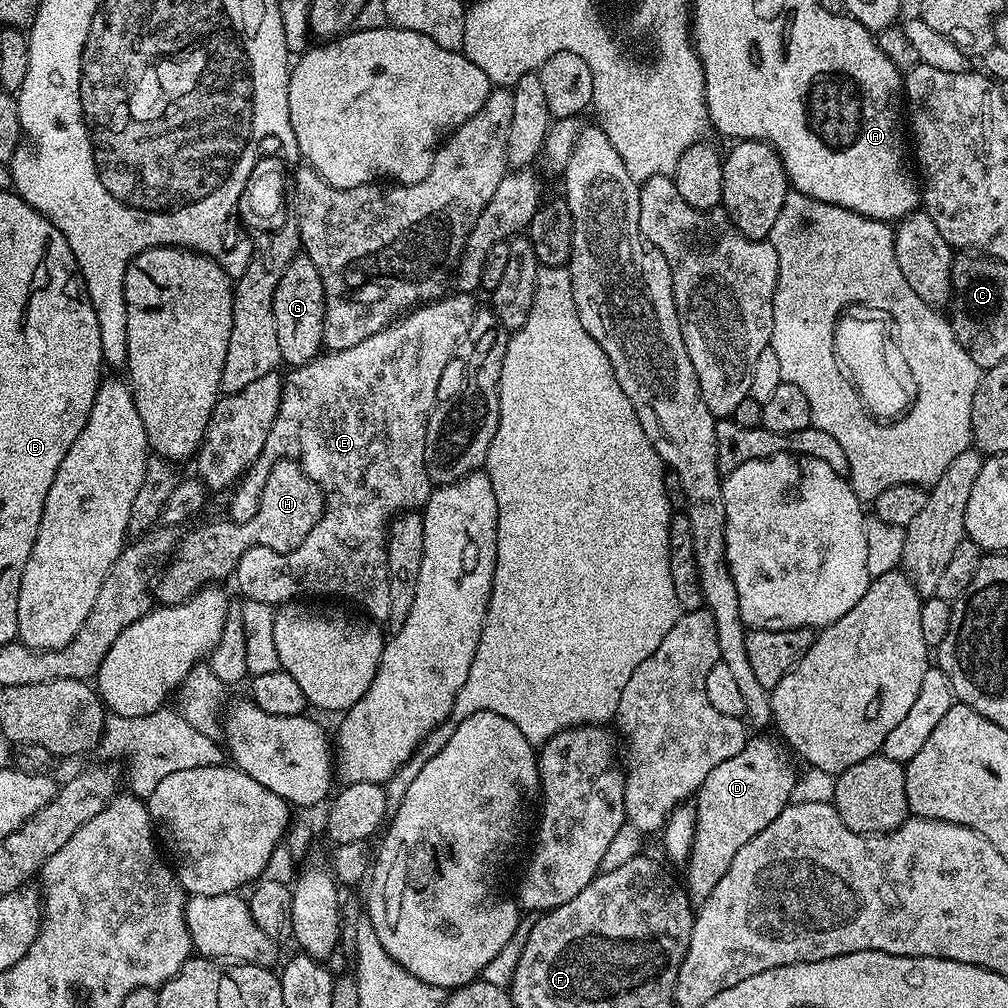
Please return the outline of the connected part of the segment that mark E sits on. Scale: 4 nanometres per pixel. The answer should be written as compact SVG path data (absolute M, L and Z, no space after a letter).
M445 294L438 300L425 302L393 320L378 334L366 338L366 342L358 342L358 346L350 346L350 350L321 354L308 364L297 364L289 371L292 372L289 376L285 375L283 377L282 398L278 406L278 414L270 426L270 434L266 434L266 446L262 446L262 454L258 454L256 461L249 466L247 472L240 477L235 485L226 516L227 519L235 520L237 524L254 518L254 510L260 501L262 486L266 486L266 478L270 478L270 470L278 460L285 458L297 460L304 473L322 490L324 513L322 518L318 518L314 530L310 530L310 534L306 534L306 542L302 542L302 546L296 548L293 552L272 552L269 548L251 548L246 550L246 554L242 554L234 573L234 581L236 580L237 586L240 587L241 597L244 600L279 606L303 597L300 596L303 592L309 592L312 596L341 596L344 600L353 600L354 603L361 604L365 608L363 611L371 619L377 622L387 621L390 614L390 578L386 574L386 546L384 544L388 541L388 525L392 523L392 517L401 512L423 509L432 493L434 485L426 474L426 462L424 461L428 415L436 404L438 382L442 378L442 370L446 370L450 358L456 352L456 347L460 345L460 340L466 338L466 330L470 330L470 322L475 318L478 311L478 305L472 299L473 297L468 294Z

